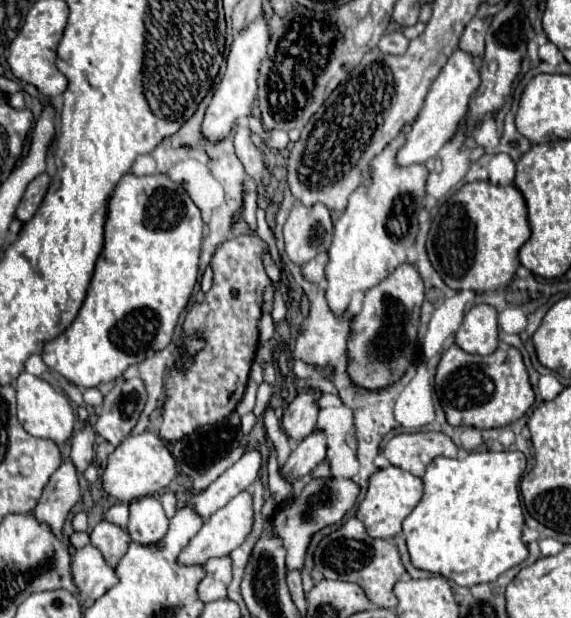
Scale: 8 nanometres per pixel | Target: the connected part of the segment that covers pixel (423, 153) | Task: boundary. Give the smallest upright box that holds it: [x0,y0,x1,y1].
[398,49,480,165]

